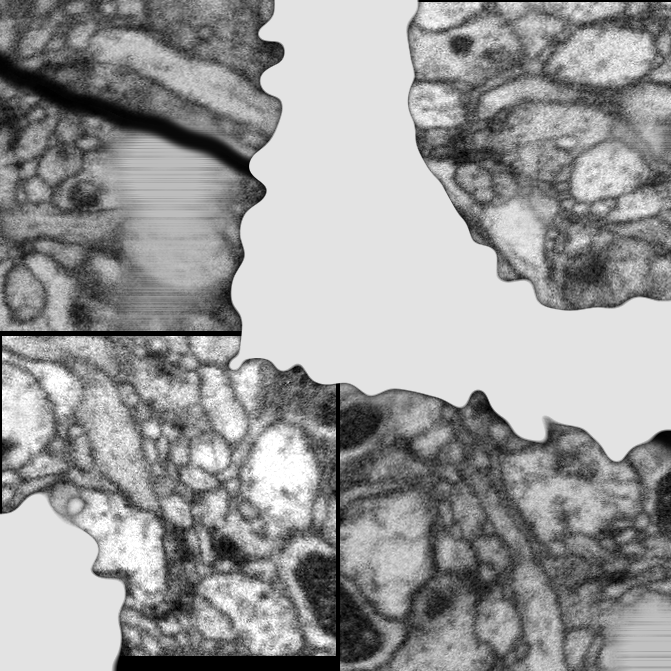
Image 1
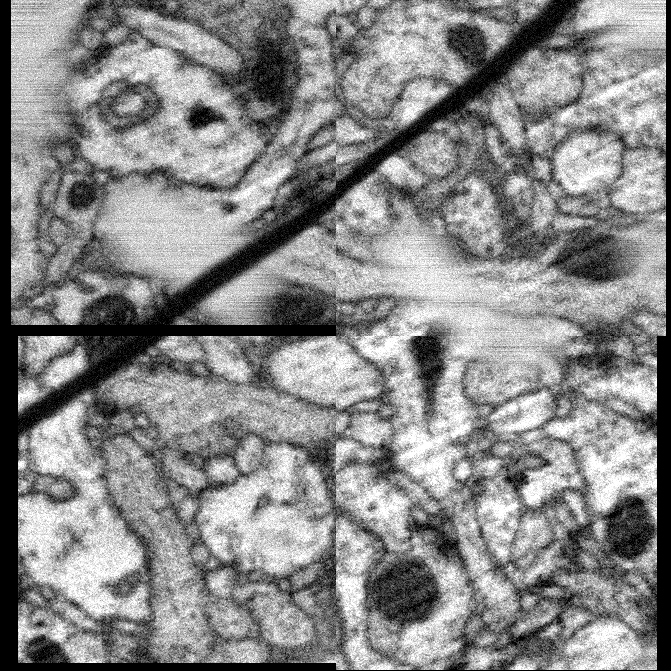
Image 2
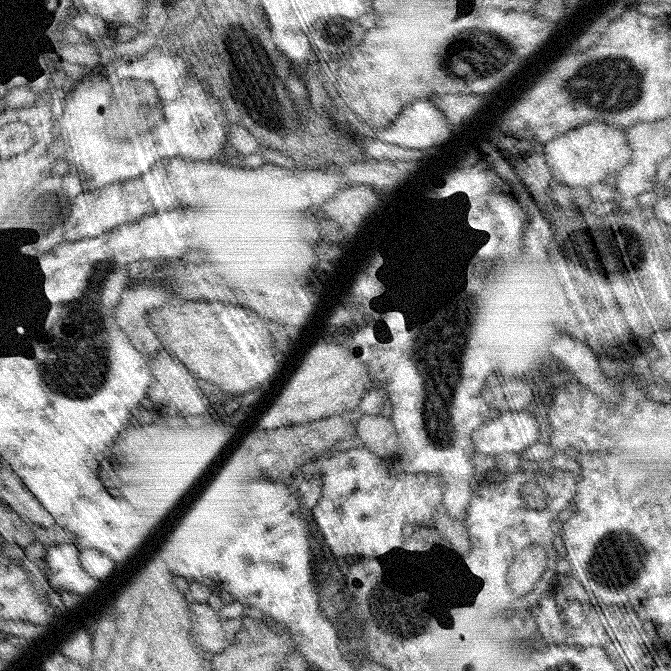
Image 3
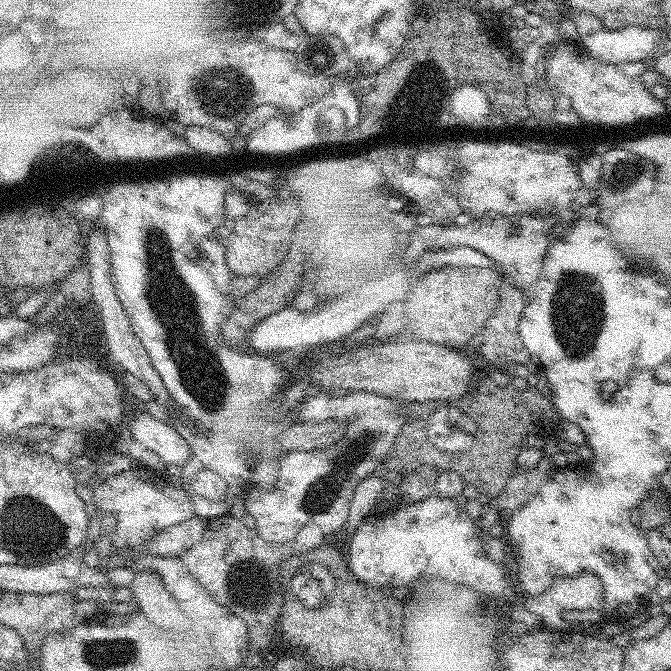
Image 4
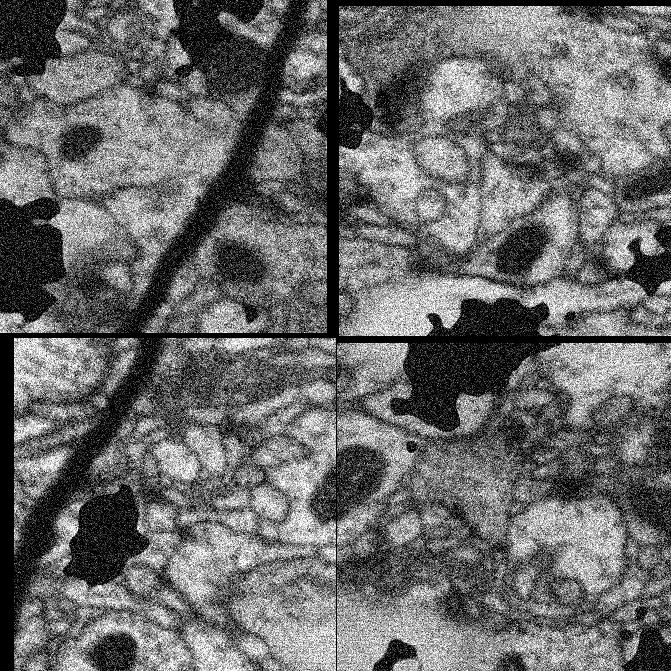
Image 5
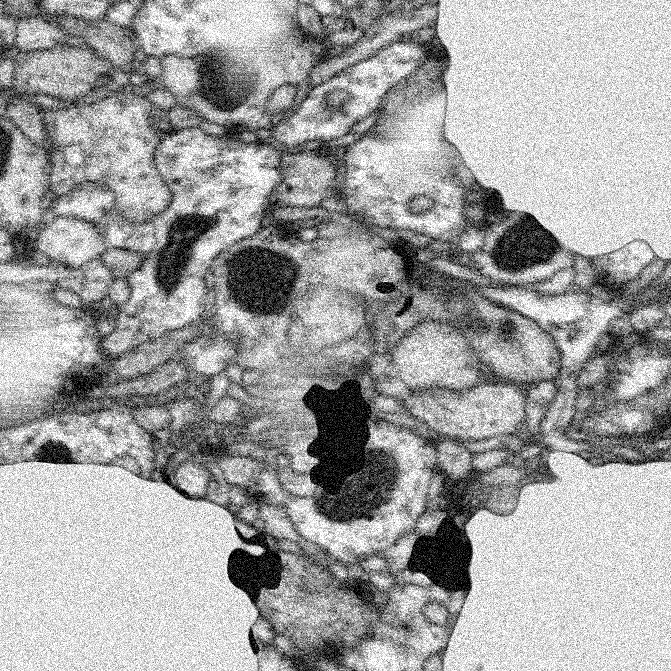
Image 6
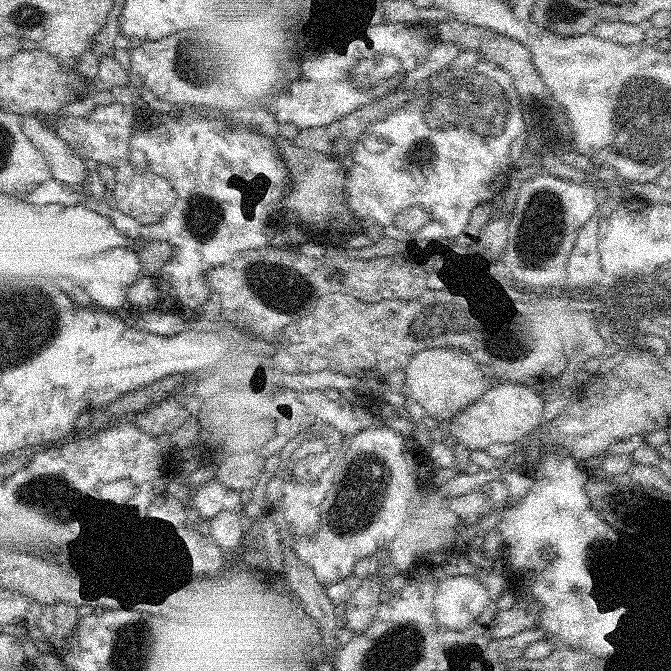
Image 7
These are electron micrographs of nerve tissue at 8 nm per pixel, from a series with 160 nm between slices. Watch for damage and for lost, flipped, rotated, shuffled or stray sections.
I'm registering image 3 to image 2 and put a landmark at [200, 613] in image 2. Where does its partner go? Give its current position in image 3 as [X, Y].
[175, 618]

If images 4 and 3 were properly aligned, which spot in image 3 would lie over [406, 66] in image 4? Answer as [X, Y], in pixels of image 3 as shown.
[257, 44]

